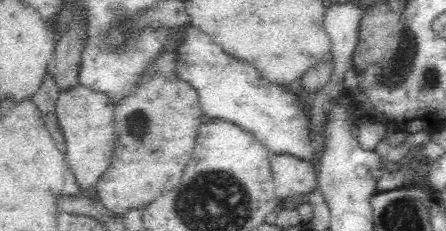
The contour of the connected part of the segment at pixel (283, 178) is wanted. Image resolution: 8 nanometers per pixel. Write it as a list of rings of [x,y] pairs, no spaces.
[[[288,153],[273,154],[270,159],[275,194],[280,201],[292,196],[308,197],[318,189],[316,170],[309,161]]]

